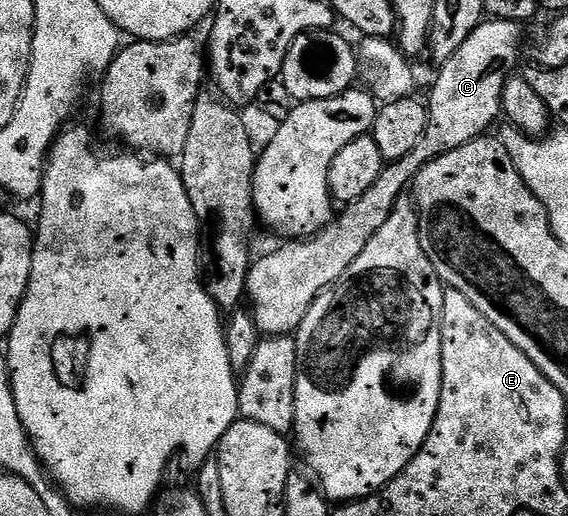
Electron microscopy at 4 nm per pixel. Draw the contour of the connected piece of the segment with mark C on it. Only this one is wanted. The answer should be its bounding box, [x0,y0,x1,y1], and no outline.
[246,20,524,337]

